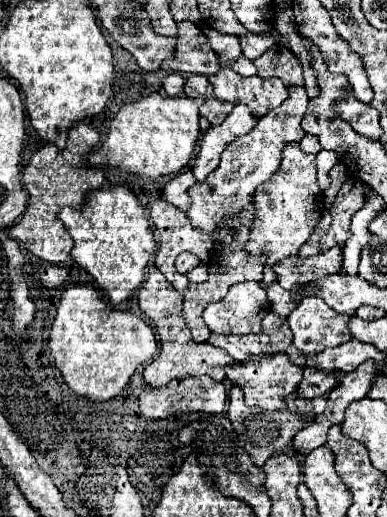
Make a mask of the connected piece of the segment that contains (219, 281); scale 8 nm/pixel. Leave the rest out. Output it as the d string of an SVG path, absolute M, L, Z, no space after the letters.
M253 200L237 216L225 216L225 220L215 228L215 248L213 248L211 258L207 262L209 278L203 284L191 284L185 290L183 318L185 318L187 326L189 326L191 334L193 334L193 340L197 340L197 342L207 342L209 336L211 336L211 330L207 328L207 324L201 318L203 308L207 304L211 304L211 302L219 302L221 298L225 298L225 294L227 294L231 284L245 282L245 280L261 280L261 276L263 276L265 256L249 256L249 252L243 250L245 242L249 240L253 216L255 216L255 202Z

